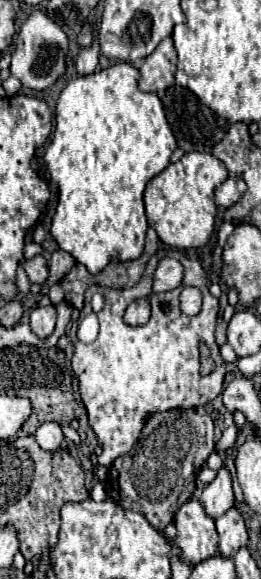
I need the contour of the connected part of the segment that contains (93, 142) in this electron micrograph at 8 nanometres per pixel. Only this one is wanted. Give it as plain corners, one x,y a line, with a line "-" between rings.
118,63
104,71
72,79
56,103
56,131
44,153
50,177
58,185
58,207
52,217
50,235
62,251
70,253
90,273
100,273
110,261
134,261
140,257
148,229
142,193
146,183
170,163
176,149
162,101
154,93
142,93
138,79
140,73
136,67

